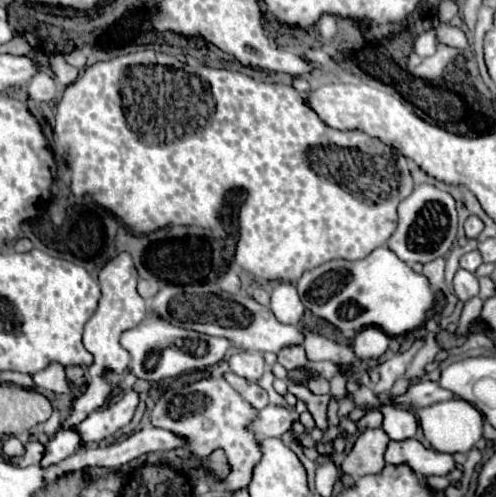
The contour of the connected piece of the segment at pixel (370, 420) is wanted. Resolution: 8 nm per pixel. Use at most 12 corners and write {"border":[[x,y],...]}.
{"border":[[379,409],[357,421],[361,429],[381,427],[383,415]]}

